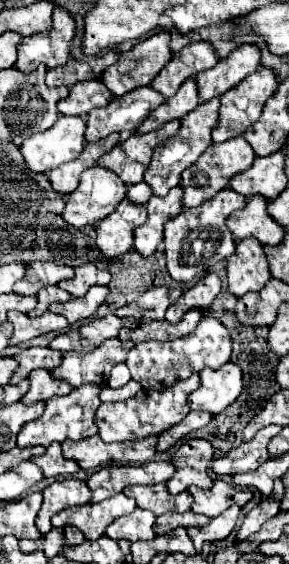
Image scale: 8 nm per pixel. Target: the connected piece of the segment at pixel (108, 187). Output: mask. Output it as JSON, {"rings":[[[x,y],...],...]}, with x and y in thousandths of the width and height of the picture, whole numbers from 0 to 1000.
{"rings":[[[322,294],[280,309],[266,337],[232,348],[218,390],[260,404],[336,401],[433,351],[439,330],[370,298]]]}

